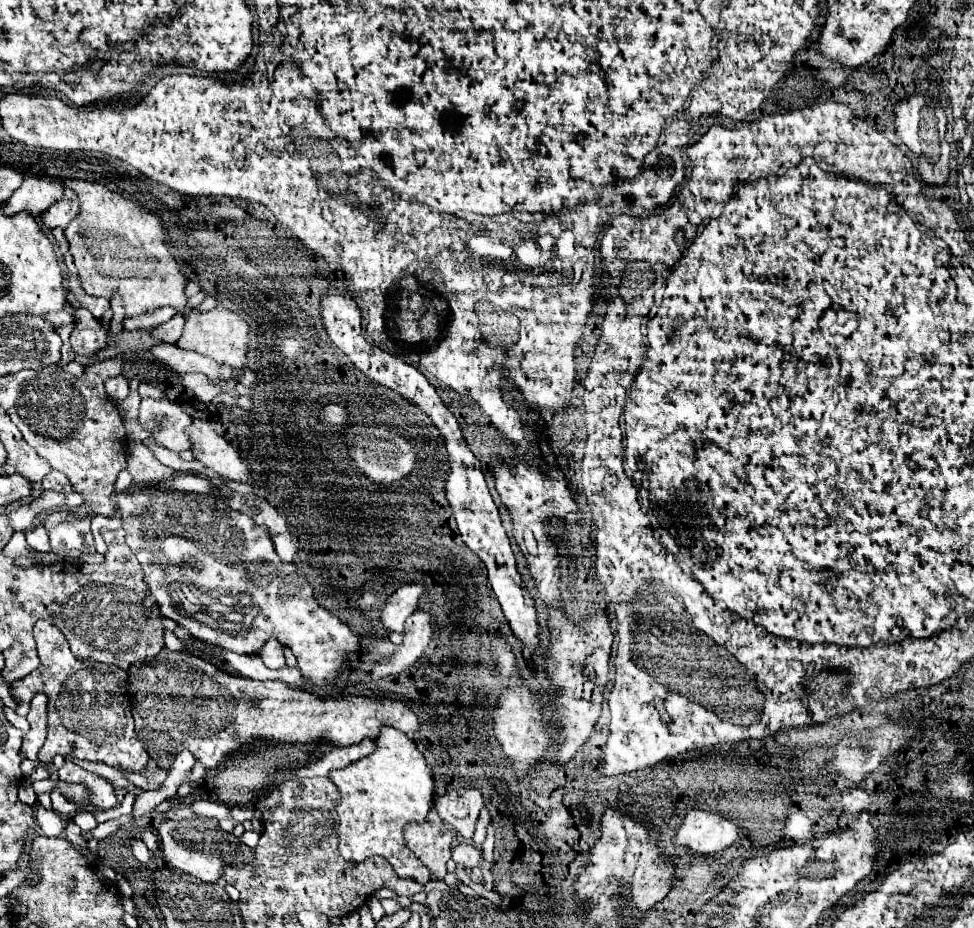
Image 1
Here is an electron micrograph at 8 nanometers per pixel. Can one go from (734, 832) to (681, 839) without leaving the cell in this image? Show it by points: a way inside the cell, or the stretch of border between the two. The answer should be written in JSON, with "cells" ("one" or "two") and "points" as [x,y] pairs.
{"cells":"one","points":[[708,835]]}

